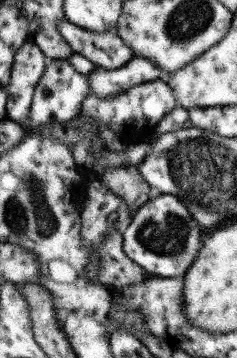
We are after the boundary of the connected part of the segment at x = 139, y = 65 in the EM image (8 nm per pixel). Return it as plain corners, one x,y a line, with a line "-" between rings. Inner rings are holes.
134,56
124,66
115,70
98,67
86,76
90,84
90,93
98,98
120,94
134,84
165,78
162,68
144,56

